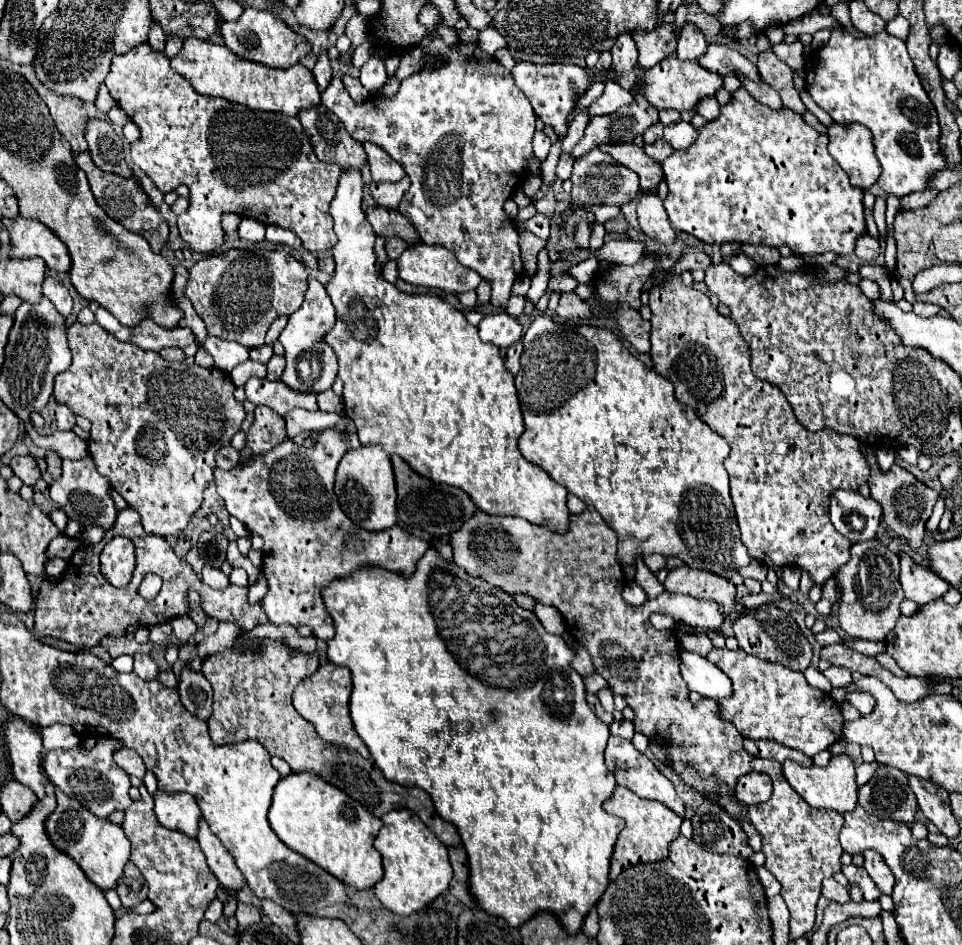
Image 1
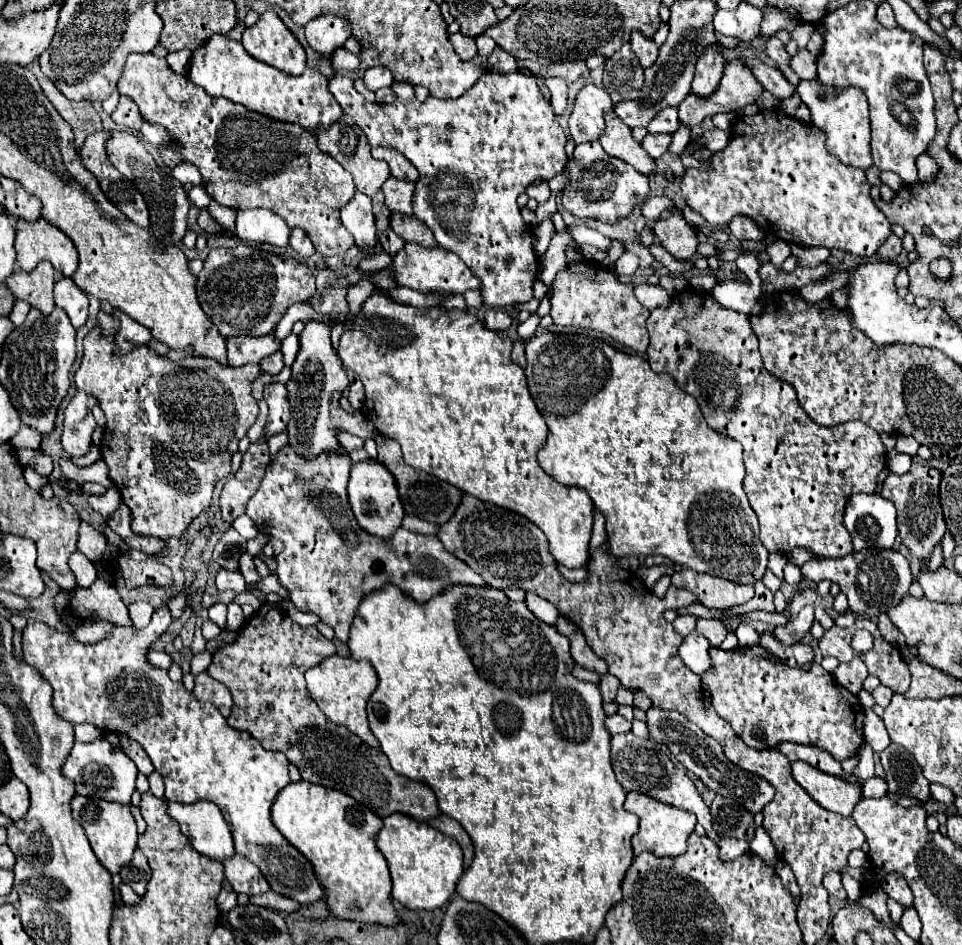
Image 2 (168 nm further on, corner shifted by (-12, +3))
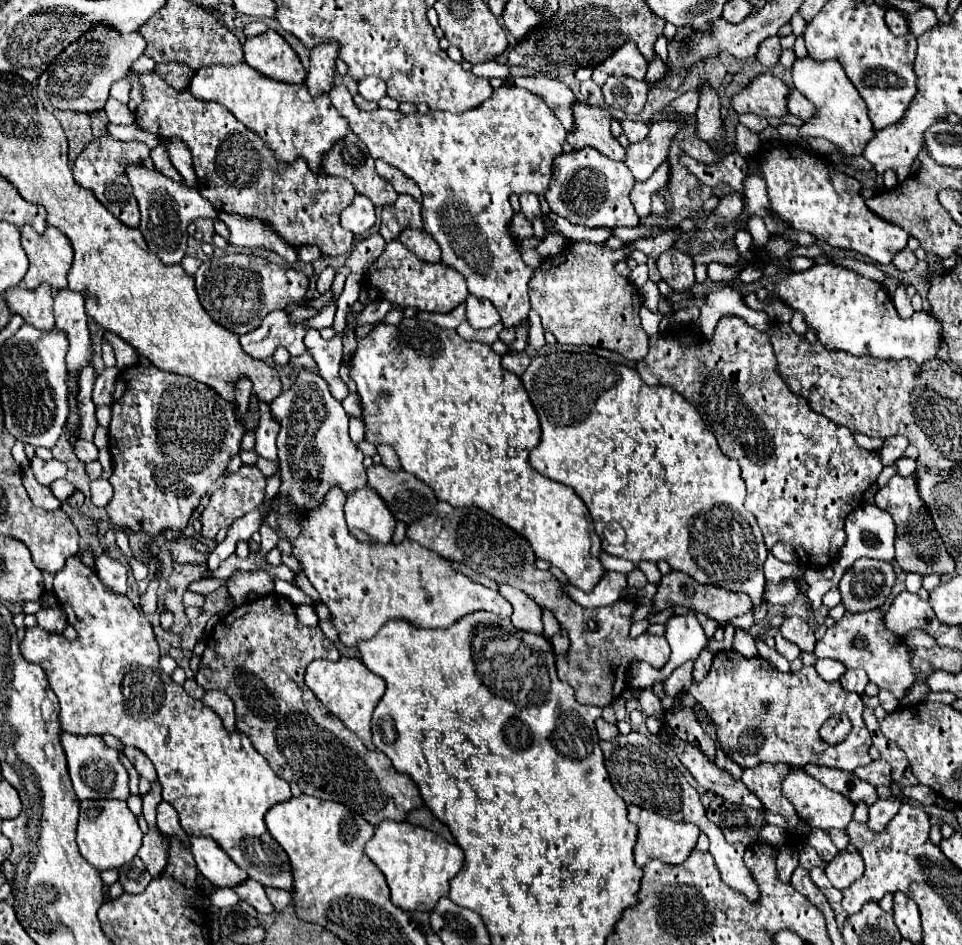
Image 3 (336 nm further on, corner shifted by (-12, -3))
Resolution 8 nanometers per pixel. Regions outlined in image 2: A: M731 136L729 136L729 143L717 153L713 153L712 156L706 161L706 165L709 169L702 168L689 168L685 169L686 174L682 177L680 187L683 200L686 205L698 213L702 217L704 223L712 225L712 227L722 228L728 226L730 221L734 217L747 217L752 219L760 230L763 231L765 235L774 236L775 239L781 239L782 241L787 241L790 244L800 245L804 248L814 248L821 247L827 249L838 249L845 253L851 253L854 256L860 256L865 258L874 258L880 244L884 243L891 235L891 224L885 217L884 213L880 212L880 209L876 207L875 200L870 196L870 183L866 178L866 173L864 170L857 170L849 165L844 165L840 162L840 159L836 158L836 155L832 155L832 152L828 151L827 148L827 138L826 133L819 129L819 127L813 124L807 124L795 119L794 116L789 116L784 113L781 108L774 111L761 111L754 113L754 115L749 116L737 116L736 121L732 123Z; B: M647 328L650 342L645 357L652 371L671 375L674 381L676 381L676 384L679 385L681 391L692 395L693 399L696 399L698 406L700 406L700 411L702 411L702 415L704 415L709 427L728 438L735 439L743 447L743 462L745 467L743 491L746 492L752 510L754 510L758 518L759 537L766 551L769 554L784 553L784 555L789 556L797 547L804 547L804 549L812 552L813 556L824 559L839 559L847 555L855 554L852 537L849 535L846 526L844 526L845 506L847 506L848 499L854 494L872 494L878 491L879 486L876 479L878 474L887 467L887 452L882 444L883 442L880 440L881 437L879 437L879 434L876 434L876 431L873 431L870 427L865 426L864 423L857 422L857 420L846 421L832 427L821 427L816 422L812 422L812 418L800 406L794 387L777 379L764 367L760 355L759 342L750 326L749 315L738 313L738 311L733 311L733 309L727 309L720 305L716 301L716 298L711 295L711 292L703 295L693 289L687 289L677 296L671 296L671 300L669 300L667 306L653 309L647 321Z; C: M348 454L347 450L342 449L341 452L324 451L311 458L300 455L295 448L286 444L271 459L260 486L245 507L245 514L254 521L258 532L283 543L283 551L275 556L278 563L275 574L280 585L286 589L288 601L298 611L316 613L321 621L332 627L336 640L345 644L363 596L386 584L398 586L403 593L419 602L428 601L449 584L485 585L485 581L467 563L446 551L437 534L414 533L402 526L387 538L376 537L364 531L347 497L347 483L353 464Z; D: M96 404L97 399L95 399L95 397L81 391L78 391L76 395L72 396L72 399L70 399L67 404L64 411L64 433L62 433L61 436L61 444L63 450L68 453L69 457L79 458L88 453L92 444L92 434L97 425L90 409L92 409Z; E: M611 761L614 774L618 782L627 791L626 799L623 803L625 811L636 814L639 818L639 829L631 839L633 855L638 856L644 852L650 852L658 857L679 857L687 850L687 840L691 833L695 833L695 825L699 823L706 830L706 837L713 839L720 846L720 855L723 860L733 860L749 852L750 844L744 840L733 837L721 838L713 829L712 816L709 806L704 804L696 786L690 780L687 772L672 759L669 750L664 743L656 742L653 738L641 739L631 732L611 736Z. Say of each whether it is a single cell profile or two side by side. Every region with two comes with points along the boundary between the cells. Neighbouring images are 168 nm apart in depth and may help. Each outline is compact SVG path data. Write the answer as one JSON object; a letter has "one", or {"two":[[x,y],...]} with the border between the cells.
{"A":"one","B":"one","C":"one","D":"one","E":{"two":[[627,792],[635,790],[667,804],[688,810],[695,816],[697,822]]}}

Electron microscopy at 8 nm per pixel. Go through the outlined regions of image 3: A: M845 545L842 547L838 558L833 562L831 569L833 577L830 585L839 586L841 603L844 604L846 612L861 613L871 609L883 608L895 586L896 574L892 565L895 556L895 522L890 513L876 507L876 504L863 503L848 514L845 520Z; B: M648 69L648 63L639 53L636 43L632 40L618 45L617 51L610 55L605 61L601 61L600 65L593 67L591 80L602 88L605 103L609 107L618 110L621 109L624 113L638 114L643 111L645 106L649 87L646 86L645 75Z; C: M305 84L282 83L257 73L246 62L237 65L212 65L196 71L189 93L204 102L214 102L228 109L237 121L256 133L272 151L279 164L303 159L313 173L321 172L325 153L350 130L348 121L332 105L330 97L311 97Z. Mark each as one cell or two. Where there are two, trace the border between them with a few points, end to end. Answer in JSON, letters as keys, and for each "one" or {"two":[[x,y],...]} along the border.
{"A":{"two":[[891,563],[886,560],[861,556],[842,574],[839,585]]},"B":{"two":[[642,80],[634,79],[631,76],[610,75],[605,80],[602,88]]},"C":"one"}

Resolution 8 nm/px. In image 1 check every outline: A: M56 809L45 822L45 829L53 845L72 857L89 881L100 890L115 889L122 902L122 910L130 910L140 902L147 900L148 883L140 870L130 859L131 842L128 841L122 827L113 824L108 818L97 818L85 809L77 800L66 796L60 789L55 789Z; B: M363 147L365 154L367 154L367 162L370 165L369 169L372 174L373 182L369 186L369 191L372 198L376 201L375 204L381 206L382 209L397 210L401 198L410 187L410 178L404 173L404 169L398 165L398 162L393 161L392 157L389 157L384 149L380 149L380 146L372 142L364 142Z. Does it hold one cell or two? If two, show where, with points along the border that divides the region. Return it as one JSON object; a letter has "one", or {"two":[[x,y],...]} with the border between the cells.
{"A":{"two":[[128,860],[116,881],[115,888]]},"B":{"two":[[406,176],[396,181],[373,181]]}}

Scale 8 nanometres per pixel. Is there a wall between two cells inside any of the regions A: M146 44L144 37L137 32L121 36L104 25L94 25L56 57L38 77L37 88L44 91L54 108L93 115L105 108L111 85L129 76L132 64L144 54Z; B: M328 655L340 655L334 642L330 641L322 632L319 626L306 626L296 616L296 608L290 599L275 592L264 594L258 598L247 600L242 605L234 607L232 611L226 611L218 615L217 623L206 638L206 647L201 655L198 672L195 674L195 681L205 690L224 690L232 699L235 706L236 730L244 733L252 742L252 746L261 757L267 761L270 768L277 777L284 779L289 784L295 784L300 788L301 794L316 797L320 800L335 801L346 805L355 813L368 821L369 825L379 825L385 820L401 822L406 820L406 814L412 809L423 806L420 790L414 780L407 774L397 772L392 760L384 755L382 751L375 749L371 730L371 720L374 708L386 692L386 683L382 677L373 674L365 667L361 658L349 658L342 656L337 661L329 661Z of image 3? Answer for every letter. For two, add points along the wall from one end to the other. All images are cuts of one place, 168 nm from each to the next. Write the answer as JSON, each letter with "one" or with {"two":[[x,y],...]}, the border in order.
{"A":"one","B":{"two":[[327,657],[316,658],[305,667],[304,683],[366,747],[374,749]]}}

